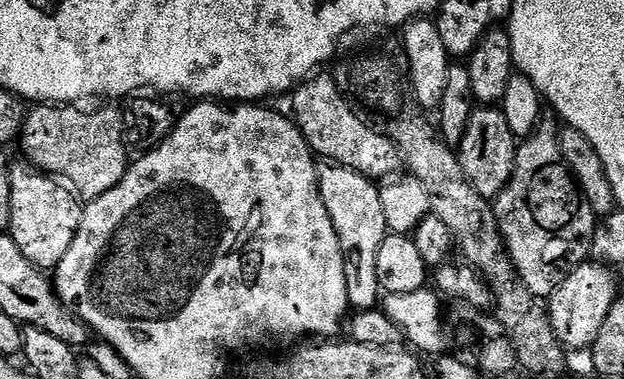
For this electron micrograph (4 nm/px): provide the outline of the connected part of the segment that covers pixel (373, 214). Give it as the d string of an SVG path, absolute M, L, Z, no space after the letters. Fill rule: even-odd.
M334 163L324 164L320 168L319 184L345 259L345 285L349 291L349 306L355 311L374 309L381 301L377 253L389 236L384 208L379 198L380 186L372 178Z

